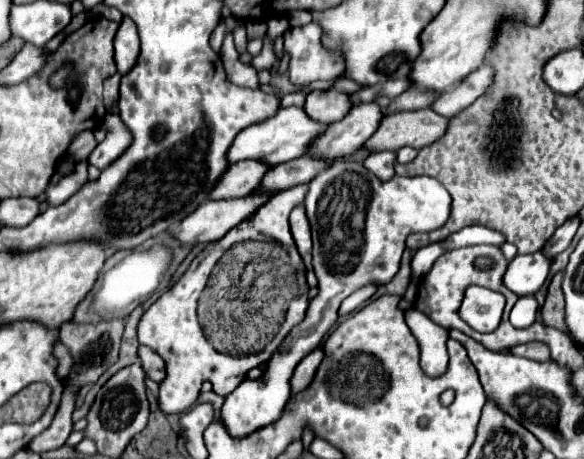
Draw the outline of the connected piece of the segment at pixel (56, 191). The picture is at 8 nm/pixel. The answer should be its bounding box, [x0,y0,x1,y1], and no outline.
[46,160,88,206]

